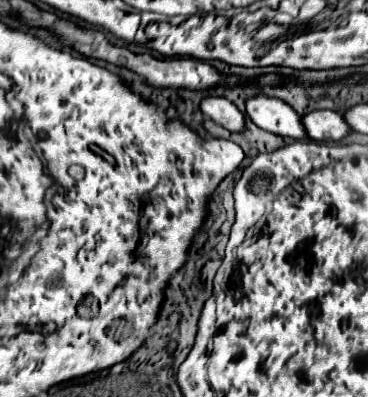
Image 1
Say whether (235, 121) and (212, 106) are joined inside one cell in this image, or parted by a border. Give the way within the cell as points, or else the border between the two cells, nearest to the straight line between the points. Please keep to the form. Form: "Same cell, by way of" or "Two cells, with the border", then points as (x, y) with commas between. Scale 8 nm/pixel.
Same cell, by way of (228, 109)

